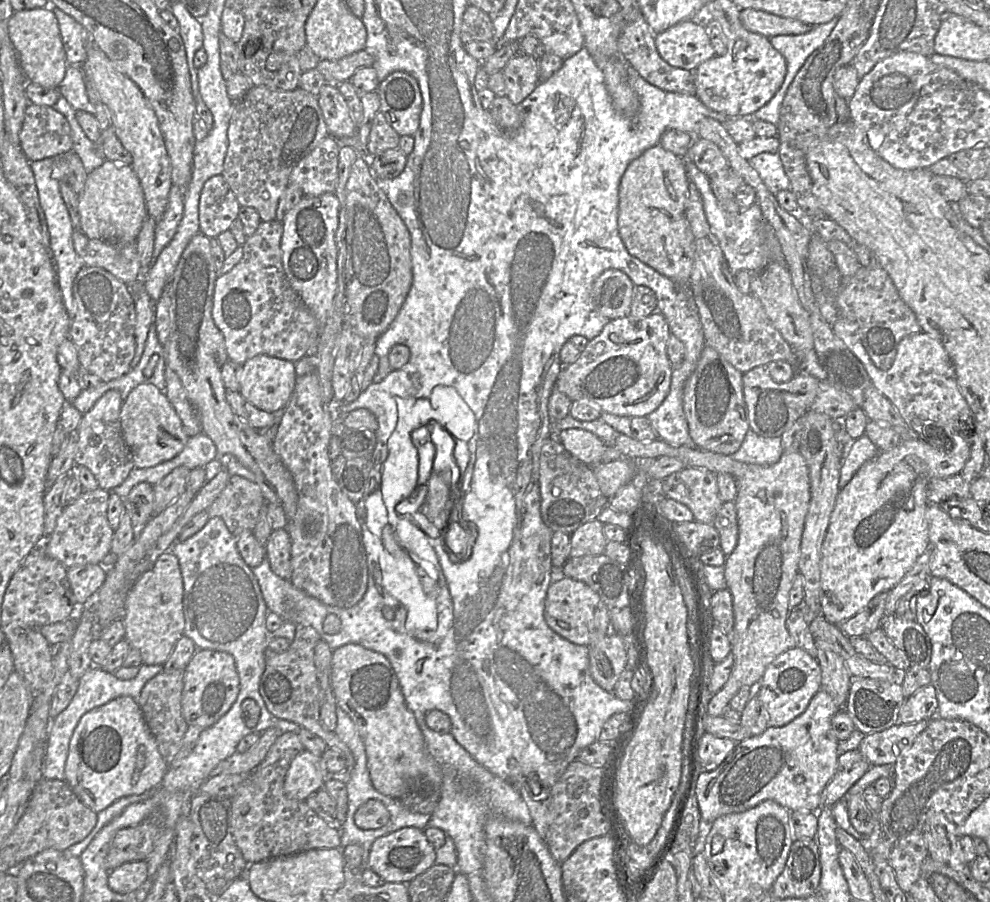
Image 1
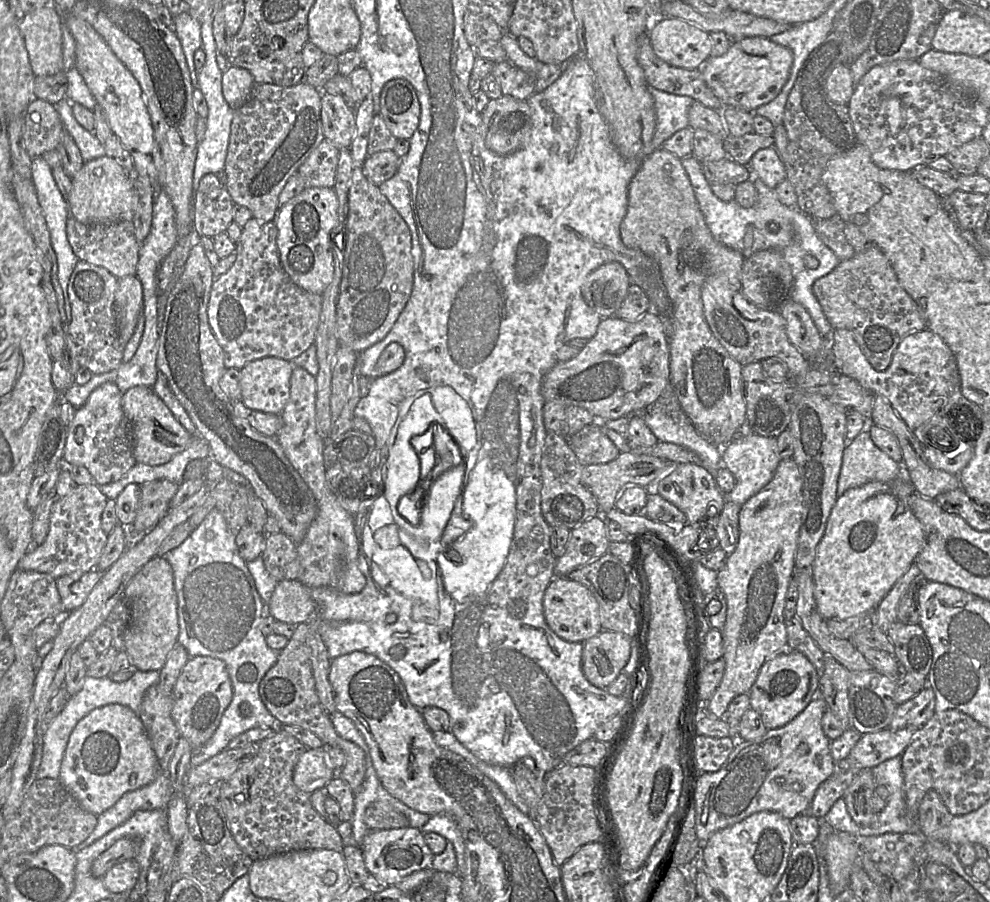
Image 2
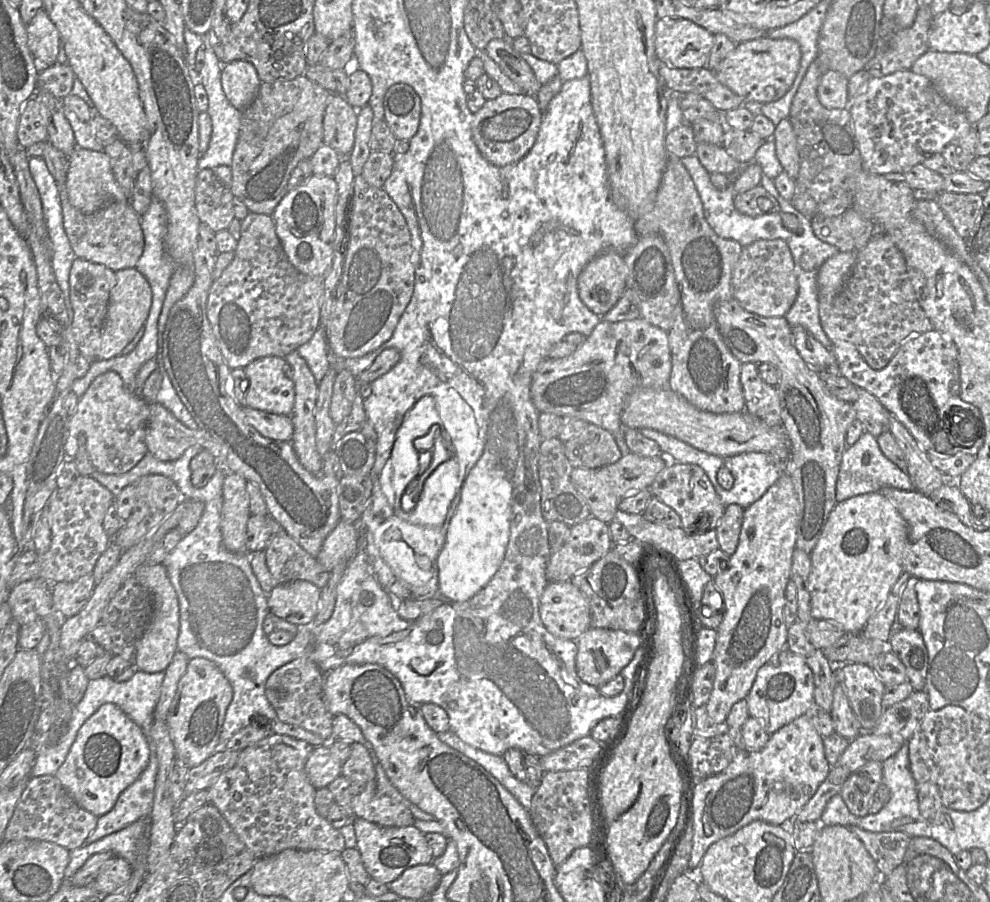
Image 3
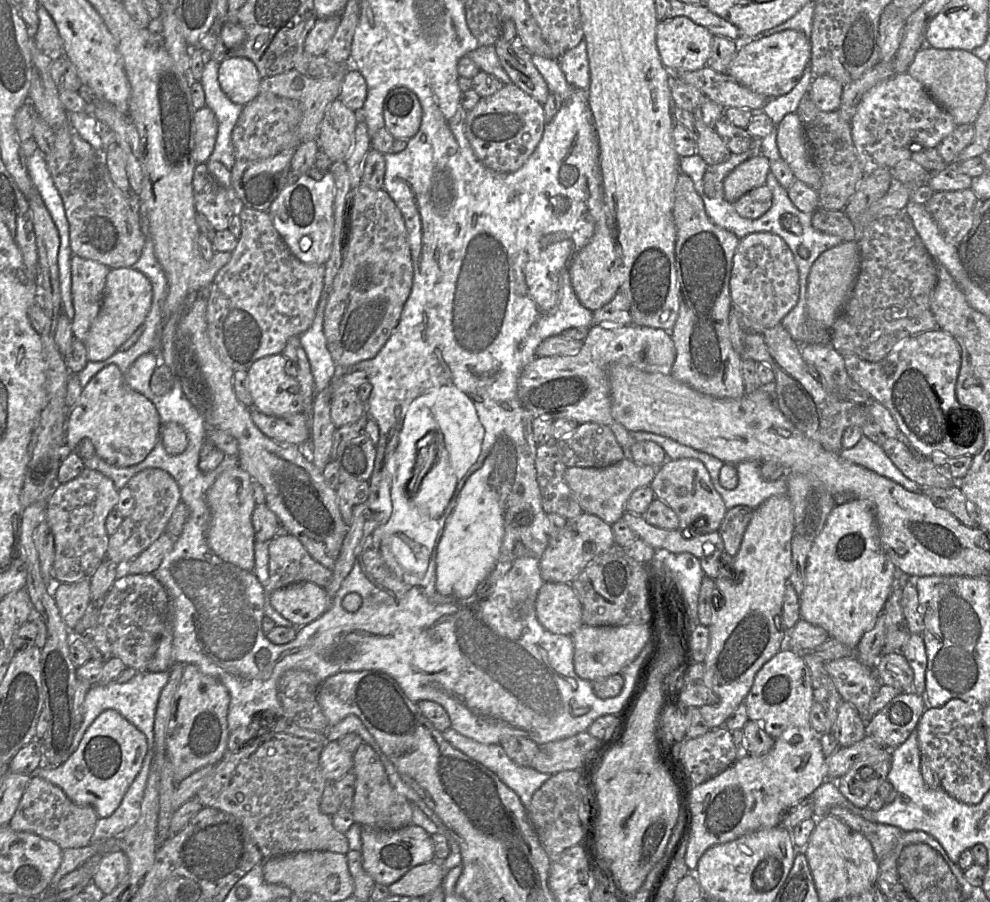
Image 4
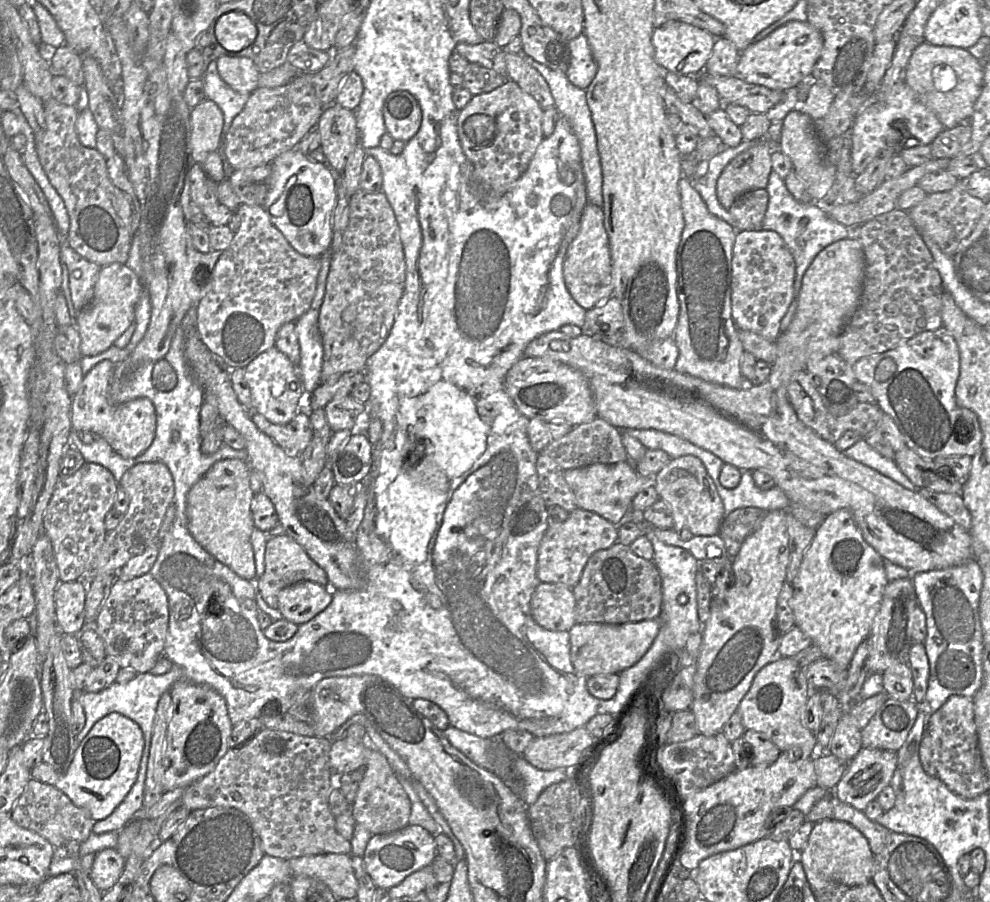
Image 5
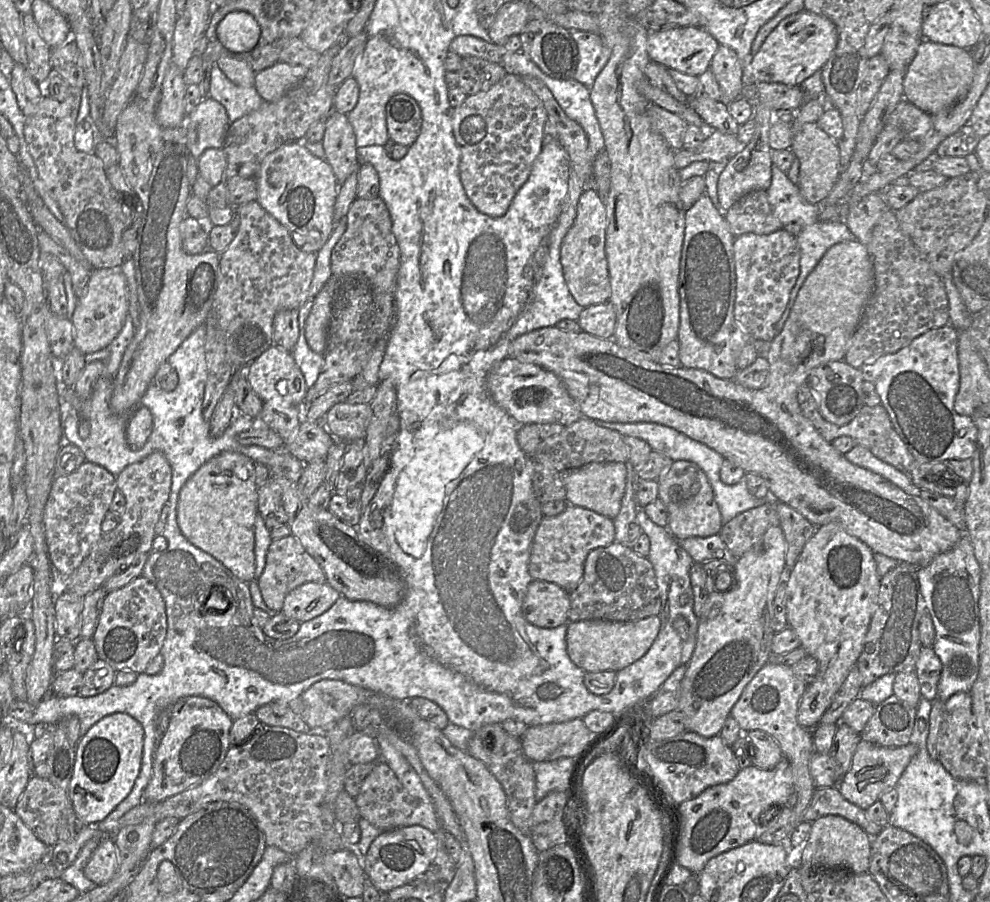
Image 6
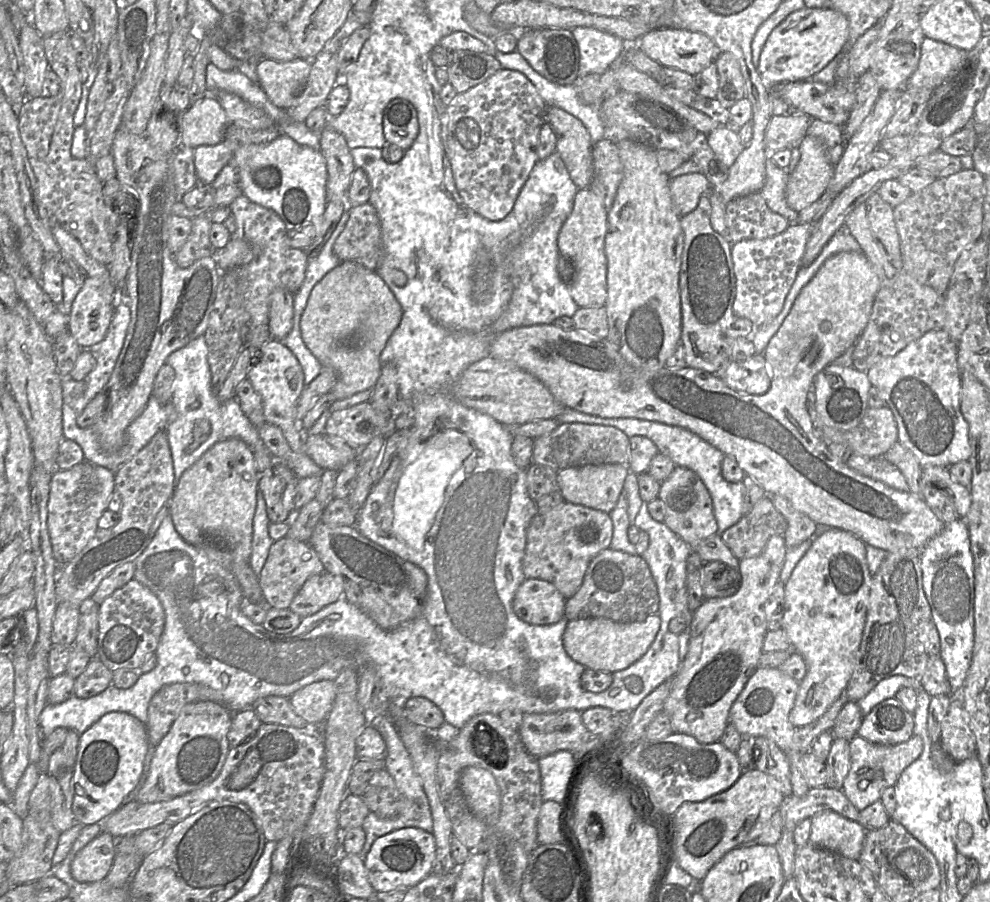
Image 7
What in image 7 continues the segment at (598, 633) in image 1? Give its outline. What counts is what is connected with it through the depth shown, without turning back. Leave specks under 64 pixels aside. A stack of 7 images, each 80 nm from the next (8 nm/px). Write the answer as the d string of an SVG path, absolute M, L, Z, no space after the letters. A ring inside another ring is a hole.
M525 579L512 602L515 615L531 625L551 625L565 617L566 598L542 579Z

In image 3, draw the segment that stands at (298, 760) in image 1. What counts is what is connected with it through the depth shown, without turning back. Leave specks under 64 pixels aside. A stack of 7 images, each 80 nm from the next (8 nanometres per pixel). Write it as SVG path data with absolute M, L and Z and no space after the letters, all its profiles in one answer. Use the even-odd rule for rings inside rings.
M329 743L315 747L305 764L309 782L315 789L327 787L341 775L343 763L331 752Z

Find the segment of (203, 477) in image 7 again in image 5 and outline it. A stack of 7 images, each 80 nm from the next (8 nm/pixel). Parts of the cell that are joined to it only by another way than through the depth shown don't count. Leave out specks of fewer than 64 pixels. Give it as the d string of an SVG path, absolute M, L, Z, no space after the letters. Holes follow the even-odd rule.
M224 459L211 468L189 490L187 495L188 530L192 537L218 561L238 576L255 581L256 568L251 535L254 528L250 487L251 468L246 461Z

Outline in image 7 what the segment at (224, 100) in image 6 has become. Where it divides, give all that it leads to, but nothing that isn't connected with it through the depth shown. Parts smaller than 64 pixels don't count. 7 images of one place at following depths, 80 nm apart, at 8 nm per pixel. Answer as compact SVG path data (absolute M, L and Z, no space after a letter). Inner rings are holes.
M237 60L237 69L224 71L209 62L206 69L208 95L214 96L219 91L238 95L251 105L261 108L280 125L278 110L267 100L267 95L258 84L257 63Z

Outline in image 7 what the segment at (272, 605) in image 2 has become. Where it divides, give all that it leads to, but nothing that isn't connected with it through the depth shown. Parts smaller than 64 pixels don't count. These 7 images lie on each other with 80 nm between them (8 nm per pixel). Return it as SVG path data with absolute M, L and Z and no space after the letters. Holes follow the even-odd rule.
M327 571L310 577L295 595L289 610L301 618L314 615L343 598L343 581Z

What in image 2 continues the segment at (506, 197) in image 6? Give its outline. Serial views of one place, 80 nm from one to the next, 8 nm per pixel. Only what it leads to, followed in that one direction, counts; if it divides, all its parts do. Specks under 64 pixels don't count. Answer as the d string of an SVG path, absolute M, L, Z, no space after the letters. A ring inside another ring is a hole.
M505 95L490 99L481 116L485 126L485 145L492 152L508 155L519 150L526 143L527 133L531 128L531 110L526 100Z

